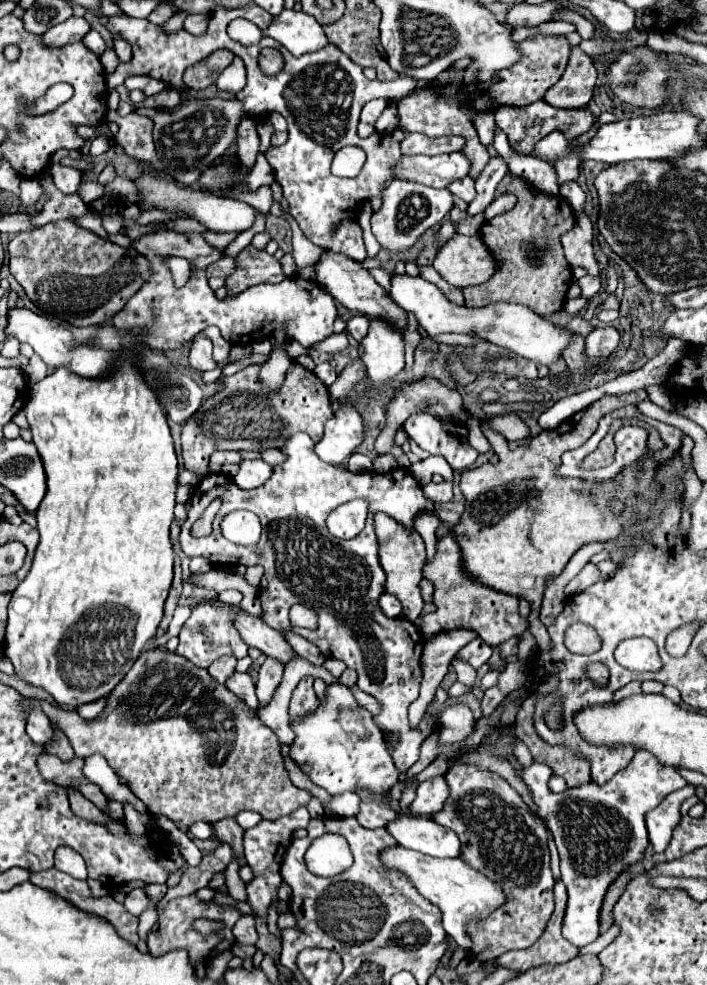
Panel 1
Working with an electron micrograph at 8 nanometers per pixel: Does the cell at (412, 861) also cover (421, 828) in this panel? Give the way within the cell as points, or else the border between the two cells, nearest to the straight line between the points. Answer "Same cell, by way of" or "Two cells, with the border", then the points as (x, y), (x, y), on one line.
Two cells, with the border (397, 845), (409, 848), (409, 850), (422, 852), (423, 854), (428, 854), (429, 856), (439, 858), (459, 857)

